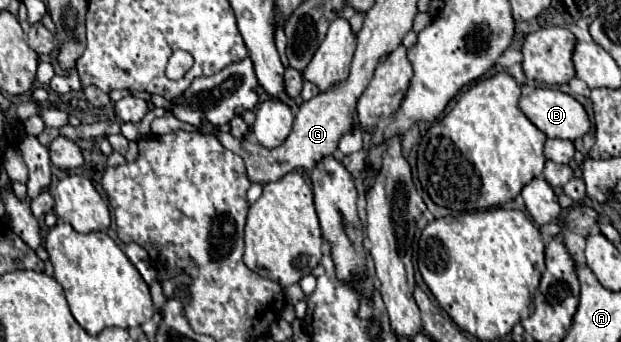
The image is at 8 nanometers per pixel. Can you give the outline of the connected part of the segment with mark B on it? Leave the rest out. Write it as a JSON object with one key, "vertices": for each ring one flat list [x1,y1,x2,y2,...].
{"vertices":[[546,87,534,89,530,95,520,97,520,109,546,137,560,137,574,141,590,131,590,117,586,109,572,95,562,93,558,89,546,89]]}

